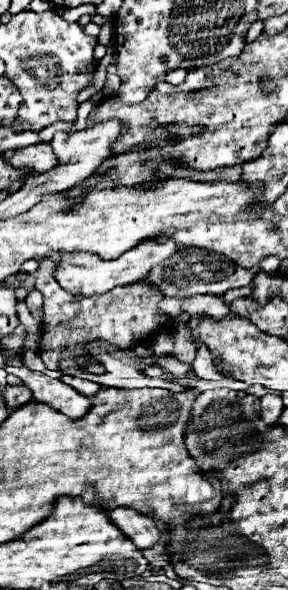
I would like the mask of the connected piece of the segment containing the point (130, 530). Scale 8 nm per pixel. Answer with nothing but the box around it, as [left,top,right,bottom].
[108,507,160,549]

